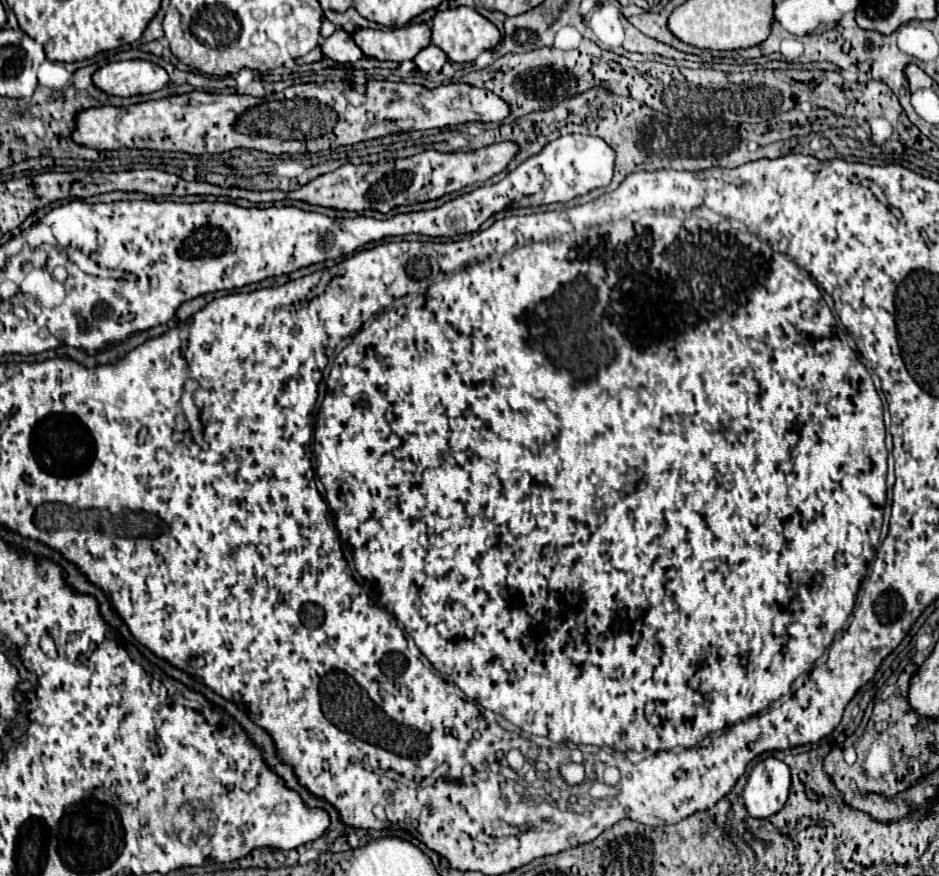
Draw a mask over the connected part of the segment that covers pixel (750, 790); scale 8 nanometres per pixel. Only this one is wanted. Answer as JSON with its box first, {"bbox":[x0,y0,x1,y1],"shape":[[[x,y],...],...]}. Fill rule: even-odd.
{"bbox":[743,757,789,819],"shape":[[[775,757],[759,761],[753,767],[743,789],[743,801],[749,815],[757,819],[767,819],[777,813],[787,801],[789,785],[789,767],[783,761]]]}

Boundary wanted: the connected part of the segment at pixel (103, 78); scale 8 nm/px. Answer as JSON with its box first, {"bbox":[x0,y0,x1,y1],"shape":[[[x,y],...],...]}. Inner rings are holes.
{"bbox":[93,61,169,97],"shape":[[[113,61],[93,73],[93,85],[107,95],[131,97],[159,91],[169,83],[169,75],[149,61]]]}

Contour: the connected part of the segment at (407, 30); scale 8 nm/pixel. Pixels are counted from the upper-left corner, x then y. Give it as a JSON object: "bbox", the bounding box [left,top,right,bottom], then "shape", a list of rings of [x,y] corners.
{"bbox":[353,25,431,61],"shape":[[[405,25],[391,31],[357,29],[353,41],[365,57],[379,61],[405,61],[413,59],[423,47],[431,43],[431,29],[427,25]]]}

